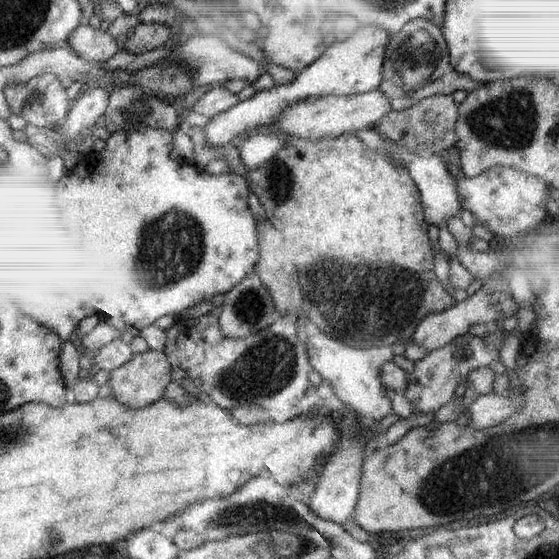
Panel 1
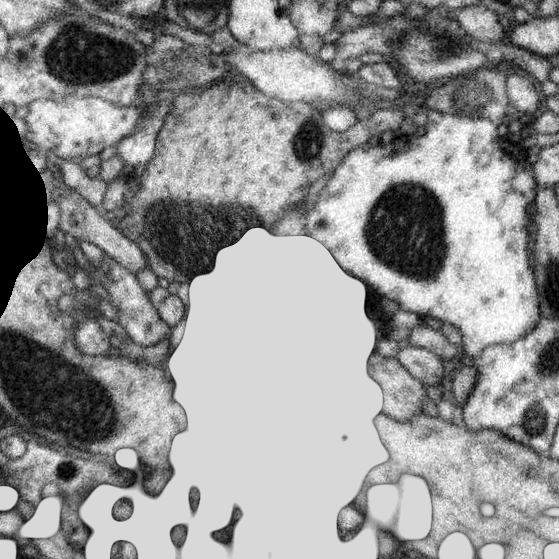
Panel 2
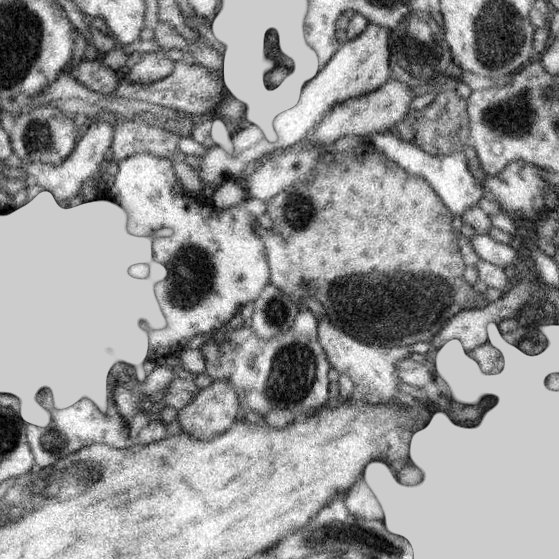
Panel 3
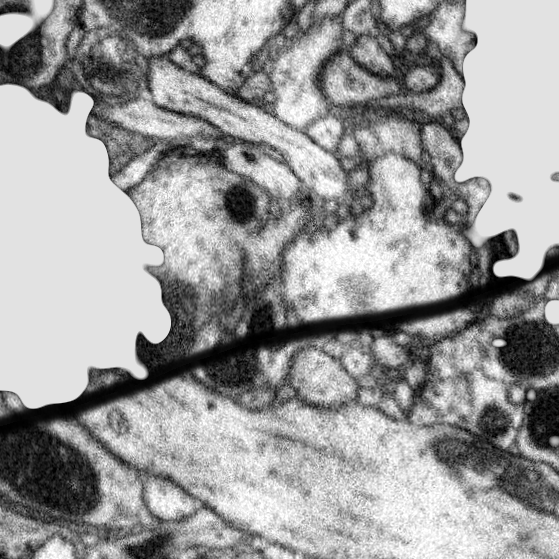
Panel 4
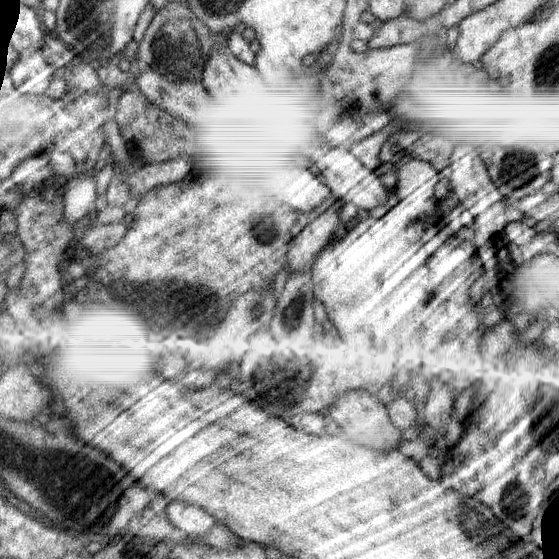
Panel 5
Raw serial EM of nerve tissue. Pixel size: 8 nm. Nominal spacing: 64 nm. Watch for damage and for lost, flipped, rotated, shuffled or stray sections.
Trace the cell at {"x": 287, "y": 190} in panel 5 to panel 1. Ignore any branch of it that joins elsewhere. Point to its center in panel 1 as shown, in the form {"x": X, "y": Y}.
{"x": 260, "y": 147}

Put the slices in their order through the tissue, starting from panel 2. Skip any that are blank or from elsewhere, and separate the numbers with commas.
2, 1, 3, 4, 5

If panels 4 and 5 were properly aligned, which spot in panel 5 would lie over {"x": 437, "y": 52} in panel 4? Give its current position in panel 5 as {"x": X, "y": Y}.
{"x": 497, "y": 82}

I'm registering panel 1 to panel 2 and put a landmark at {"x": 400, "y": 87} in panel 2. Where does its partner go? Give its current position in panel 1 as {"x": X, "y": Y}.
{"x": 201, "y": 111}

